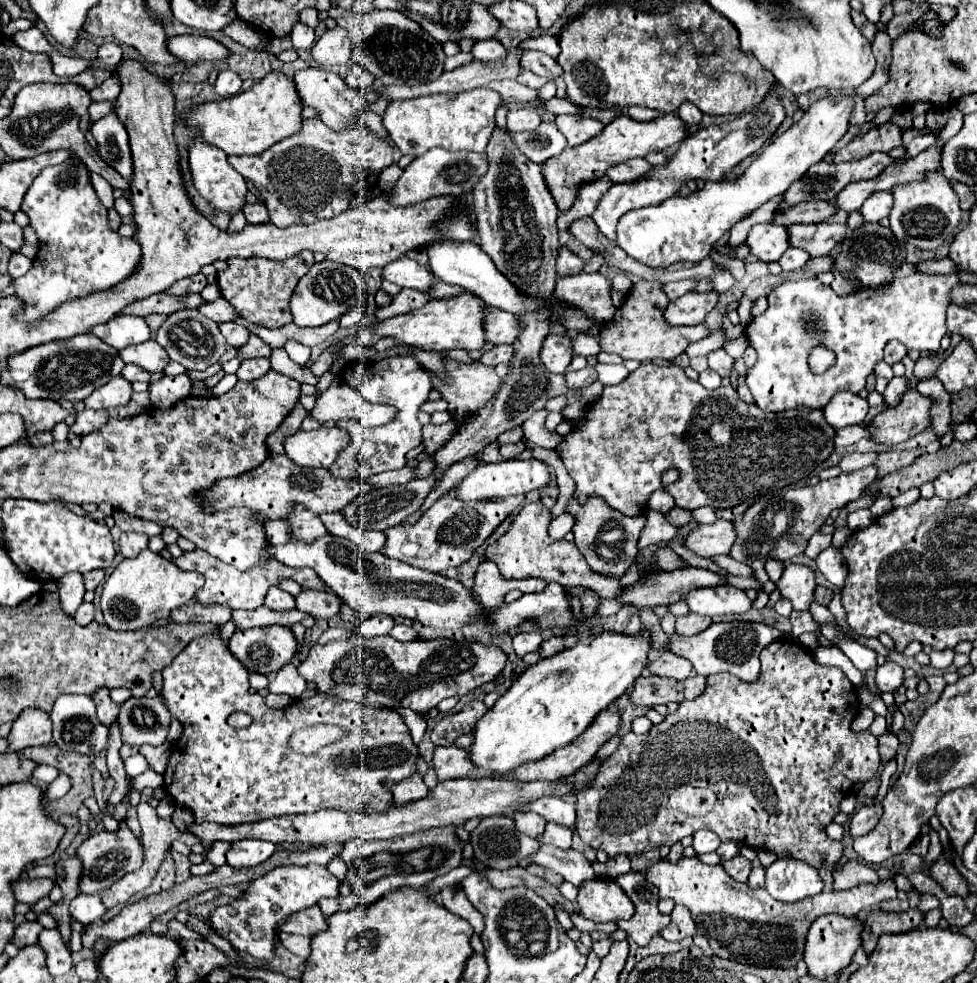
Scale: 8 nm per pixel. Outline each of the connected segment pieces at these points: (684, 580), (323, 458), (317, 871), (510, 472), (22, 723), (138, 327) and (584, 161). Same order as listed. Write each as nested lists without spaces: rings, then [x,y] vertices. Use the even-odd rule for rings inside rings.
[[[684,568],[684,570],[672,570],[672,572],[662,572],[662,574],[652,574],[650,578],[646,578],[644,582],[638,582],[634,584],[632,588],[626,588],[622,598],[620,600],[600,600],[600,606],[598,606],[598,614],[602,616],[612,616],[616,614],[622,604],[634,604],[636,608],[654,608],[658,604],[664,604],[664,606],[670,606],[678,600],[684,600],[686,594],[694,588],[706,588],[706,586],[718,586],[722,584],[722,578],[710,570],[704,570],[704,568]],[[620,602],[620,604],[616,604]]]
[[[318,428],[318,430],[298,430],[294,436],[284,440],[286,456],[296,466],[310,466],[310,468],[328,468],[340,450],[350,442],[346,430],[334,428]]]
[[[278,866],[260,878],[248,882],[246,890],[226,906],[218,906],[210,912],[208,922],[214,932],[230,940],[230,944],[258,960],[270,962],[274,958],[274,944],[278,938],[278,926],[292,914],[314,906],[320,898],[336,898],[340,882],[324,866]]]
[[[536,458],[530,460],[506,460],[496,464],[480,464],[472,474],[468,474],[458,484],[458,498],[462,500],[486,500],[496,496],[512,496],[512,494],[526,494],[530,490],[538,490],[550,482],[548,466]]]
[[[28,708],[12,724],[8,734],[10,750],[18,752],[28,746],[46,746],[52,742],[52,720],[46,712]]]
[[[116,316],[100,326],[90,328],[90,334],[94,334],[96,338],[102,338],[102,342],[110,344],[116,350],[124,350],[132,344],[140,344],[152,338],[150,328],[146,324],[144,318],[140,316]]]
[[[622,114],[616,120],[612,120],[610,124],[606,124],[604,130],[596,138],[590,138],[588,142],[584,142],[584,146],[566,148],[564,154],[558,154],[556,158],[548,158],[548,162],[544,162],[544,166],[542,166],[544,182],[554,196],[558,210],[566,212],[572,208],[580,186],[586,182],[592,182],[596,178],[602,178],[610,166],[616,166],[616,164],[626,162],[636,156],[646,156],[648,152],[662,152],[666,148],[682,142],[684,138],[686,138],[686,126],[674,114],[666,114],[666,116],[660,116],[650,122],[636,122],[636,120],[628,118],[628,114]]]

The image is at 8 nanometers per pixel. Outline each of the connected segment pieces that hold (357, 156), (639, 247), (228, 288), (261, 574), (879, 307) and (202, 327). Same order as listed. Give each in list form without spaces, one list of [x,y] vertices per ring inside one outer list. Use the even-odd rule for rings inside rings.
[[[320,118],[304,120],[298,134],[288,136],[264,154],[256,156],[230,156],[232,168],[250,180],[264,198],[270,212],[270,222],[286,228],[292,224],[310,224],[348,210],[348,202],[354,196],[352,186],[364,182],[366,188],[374,188],[376,178],[384,166],[392,164],[392,148],[386,140],[376,138],[368,128],[356,128],[334,132]]]
[[[828,96],[814,102],[802,120],[770,142],[764,152],[734,180],[726,182],[706,182],[694,194],[672,196],[658,206],[646,206],[640,210],[630,210],[624,214],[616,228],[616,244],[634,260],[664,268],[674,262],[700,262],[704,260],[712,246],[730,228],[746,218],[752,210],[768,202],[770,198],[784,194],[788,186],[800,180],[810,166],[820,162],[834,144],[846,134],[848,118],[852,112],[852,100],[842,96]]]
[[[308,250],[282,262],[268,258],[230,258],[228,270],[218,272],[218,288],[242,318],[266,328],[280,328],[292,322],[288,300],[298,280],[312,268],[312,264],[314,254]]]
[[[196,548],[192,552],[184,552],[180,558],[174,560],[174,564],[178,568],[182,568],[182,570],[198,570],[206,578],[206,584],[202,586],[202,590],[196,592],[196,600],[200,604],[204,604],[204,606],[222,604],[222,606],[228,606],[228,608],[254,610],[254,608],[258,608],[258,606],[264,604],[268,588],[278,586],[280,580],[294,580],[294,582],[298,582],[306,590],[308,588],[312,588],[312,590],[326,590],[314,570],[308,570],[308,568],[290,568],[290,566],[284,566],[282,562],[276,562],[274,558],[266,558],[260,564],[252,566],[250,570],[242,572],[242,570],[236,570],[234,566],[228,566],[226,562],[220,562],[220,558],[216,558],[216,556],[210,556],[206,550]]]
[[[912,274],[908,278],[896,278],[888,286],[868,290],[860,288],[854,294],[840,298],[830,286],[824,286],[816,278],[784,282],[774,288],[768,296],[768,310],[746,326],[744,334],[748,342],[754,346],[758,360],[748,370],[746,386],[750,388],[756,404],[764,412],[782,412],[798,406],[808,406],[822,410],[826,402],[838,392],[858,394],[866,386],[866,376],[874,370],[878,360],[882,360],[882,350],[888,340],[896,338],[906,344],[908,350],[918,352],[936,352],[940,350],[940,340],[946,334],[946,308],[950,306],[950,290],[958,284],[958,274],[948,276],[928,276],[928,274]],[[824,344],[836,354],[836,364],[828,368],[824,374],[816,376],[808,368],[808,354],[814,346]]]
[[[178,310],[170,314],[156,334],[156,342],[168,352],[174,362],[180,362],[188,370],[206,370],[216,364],[226,352],[226,340],[214,320],[202,316],[198,310]]]

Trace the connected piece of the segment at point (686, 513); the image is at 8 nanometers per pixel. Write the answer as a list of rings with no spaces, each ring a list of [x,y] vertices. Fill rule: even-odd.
[[[676,506],[672,512],[668,512],[666,516],[668,516],[670,522],[672,522],[674,526],[678,526],[678,528],[680,528],[680,526],[686,526],[686,524],[690,524],[690,522],[694,520],[690,510],[684,510],[684,508],[678,508],[678,506]]]

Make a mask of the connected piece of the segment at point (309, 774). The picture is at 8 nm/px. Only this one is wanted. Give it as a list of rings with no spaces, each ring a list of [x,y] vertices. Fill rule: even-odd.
[[[206,634],[194,638],[164,670],[164,704],[172,718],[180,720],[184,732],[172,746],[168,768],[164,772],[164,786],[178,806],[192,810],[196,822],[216,824],[246,824],[260,822],[282,814],[308,814],[324,808],[336,808],[344,812],[382,812],[392,806],[392,792],[382,784],[386,780],[398,782],[414,774],[418,748],[412,742],[410,730],[404,718],[394,710],[364,708],[358,702],[336,698],[324,692],[314,694],[306,700],[296,700],[288,708],[272,710],[264,704],[264,698],[252,694],[248,684],[248,670],[232,658],[220,634]],[[232,712],[246,712],[252,716],[252,724],[244,730],[228,726],[226,718]],[[314,724],[334,724],[344,728],[348,734],[324,746],[320,752],[304,756],[290,748],[290,736]]]

